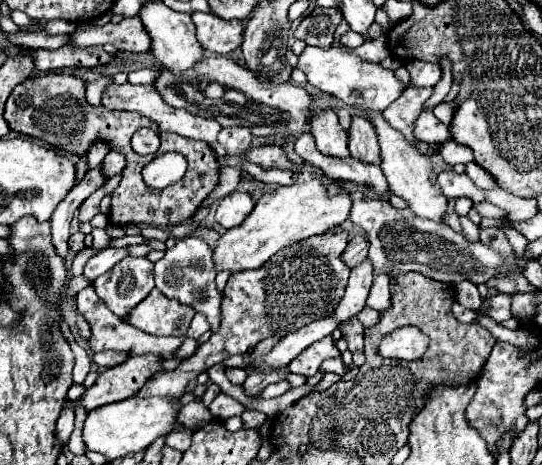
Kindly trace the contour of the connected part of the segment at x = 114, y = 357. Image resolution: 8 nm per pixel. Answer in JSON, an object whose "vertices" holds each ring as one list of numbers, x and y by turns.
{"vertices":[[101,351,93,355,93,363,97,367,115,367,119,363,123,363,129,357,127,351]]}

